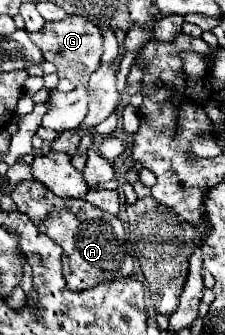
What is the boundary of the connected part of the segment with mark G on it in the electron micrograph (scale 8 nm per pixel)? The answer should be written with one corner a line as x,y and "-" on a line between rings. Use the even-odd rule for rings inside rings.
68,16
60,22
46,22
44,28
36,34
30,34
30,40
44,52
44,58
58,68
60,78
68,78
74,84
88,82
90,74
100,66
102,56
102,34
94,24
88,24
84,18

